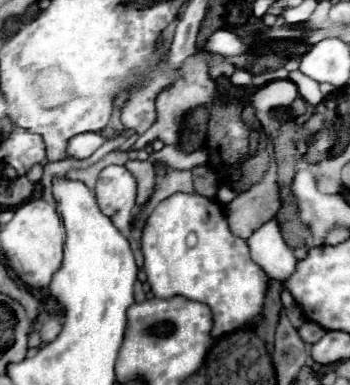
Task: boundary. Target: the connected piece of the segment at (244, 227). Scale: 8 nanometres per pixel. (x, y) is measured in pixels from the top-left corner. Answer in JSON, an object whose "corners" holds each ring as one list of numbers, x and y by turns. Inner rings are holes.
{"corners":[[273,167,273,171,267,171,267,179,263,177,263,191,257,191,259,185,255,189,249,189,245,193,241,193,237,199,233,199,227,207,225,207,225,215,229,221,229,229,237,235,247,239,257,227,261,227,261,223,273,219,281,207,281,195,279,195,279,185,277,185,277,171]]}

